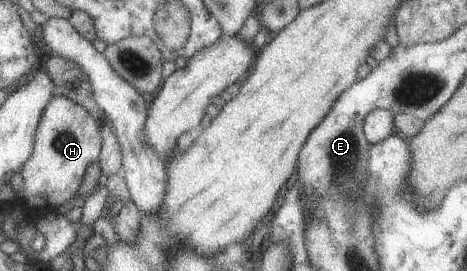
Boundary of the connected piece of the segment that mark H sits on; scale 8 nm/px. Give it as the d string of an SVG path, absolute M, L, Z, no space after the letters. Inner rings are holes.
M61 93L53 96L51 103L47 105L44 111L43 119L37 130L35 151L21 173L19 173L26 181L23 193L25 199L22 204L29 205L33 212L41 209L41 211L49 213L56 211L59 207L63 207L80 191L89 166L101 161L103 147L104 137L101 134L100 121L93 117L93 114L84 105L65 97Z

